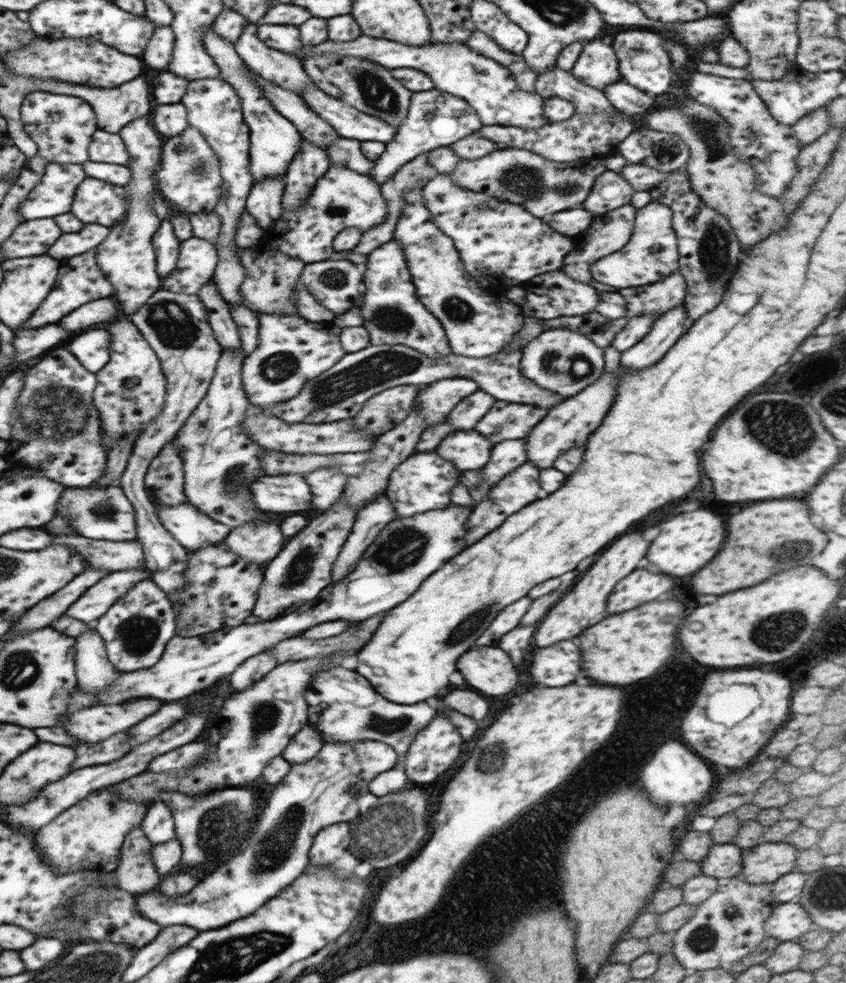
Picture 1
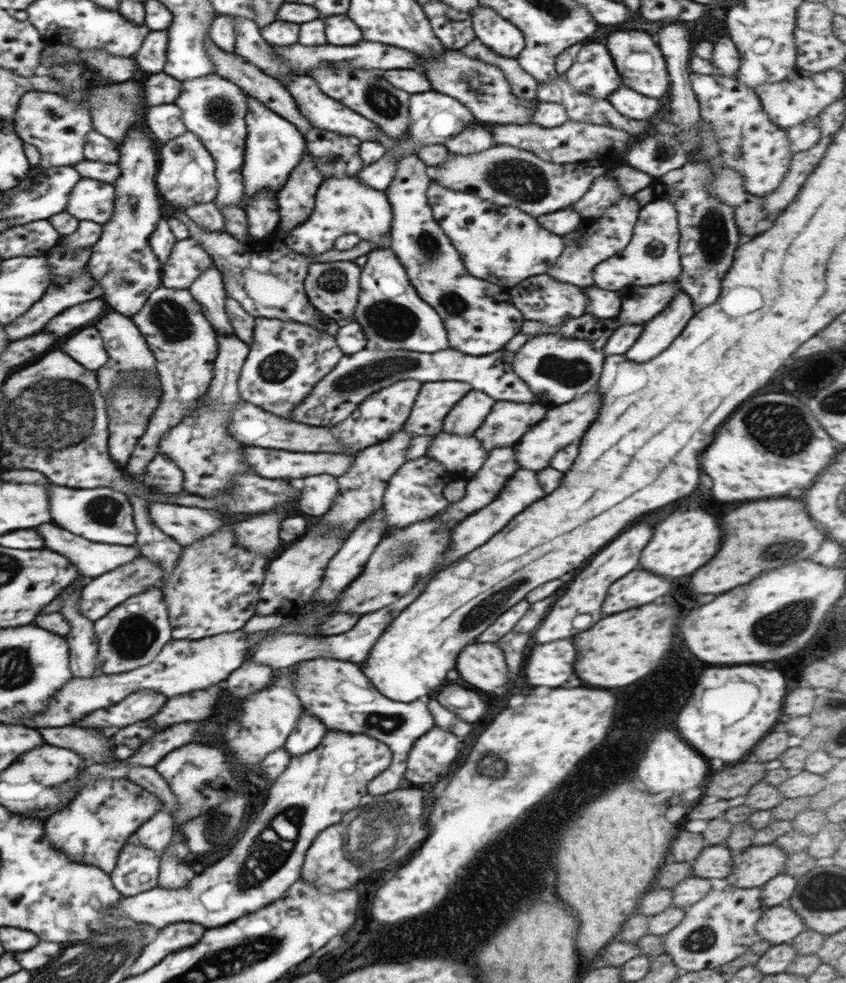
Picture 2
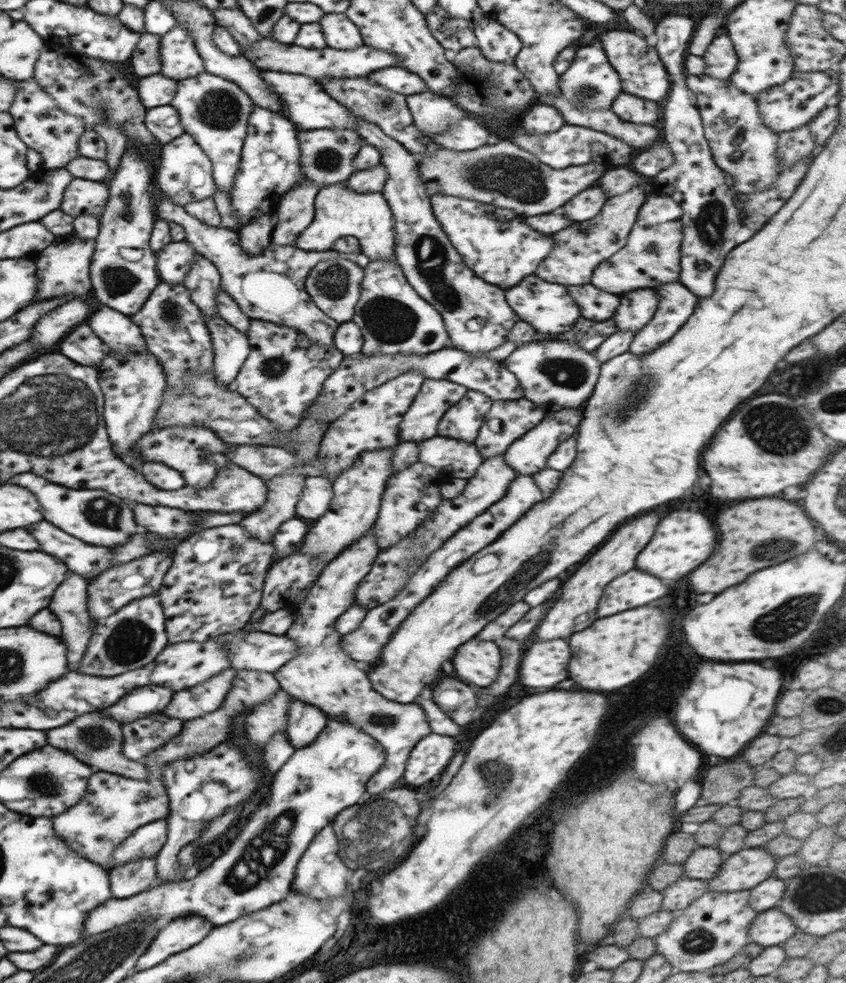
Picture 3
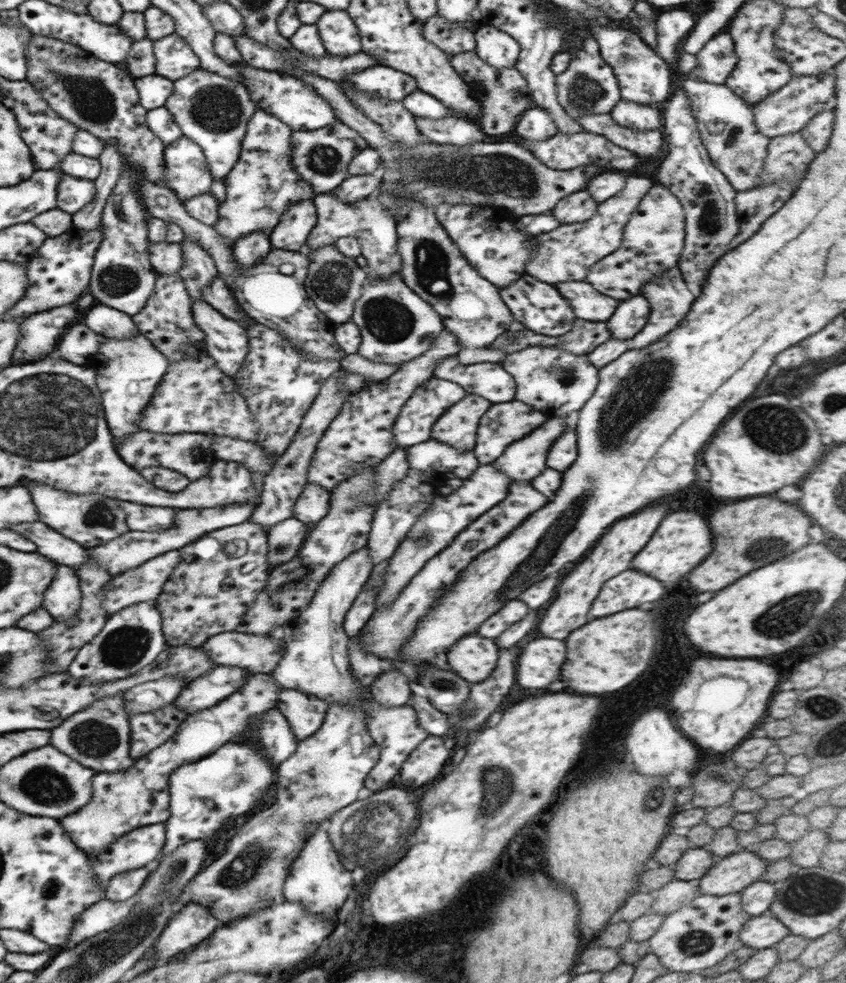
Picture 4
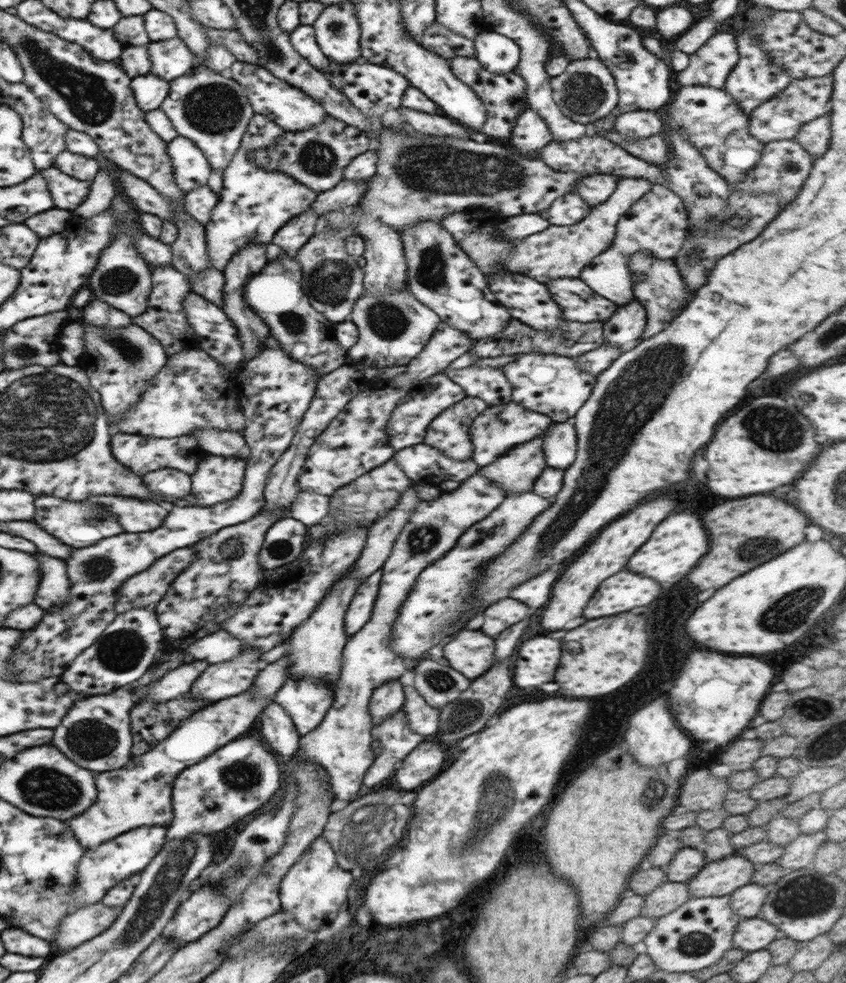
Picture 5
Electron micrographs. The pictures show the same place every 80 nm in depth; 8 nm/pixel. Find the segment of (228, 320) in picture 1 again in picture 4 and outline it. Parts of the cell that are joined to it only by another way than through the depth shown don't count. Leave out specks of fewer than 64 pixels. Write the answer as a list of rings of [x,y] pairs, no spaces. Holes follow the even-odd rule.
[[[186,233],[179,244],[184,253],[184,261],[177,274],[184,281],[192,300],[203,300],[203,288],[218,275],[217,266],[208,252],[200,244],[196,246],[196,242],[192,242],[192,238],[188,238]]]

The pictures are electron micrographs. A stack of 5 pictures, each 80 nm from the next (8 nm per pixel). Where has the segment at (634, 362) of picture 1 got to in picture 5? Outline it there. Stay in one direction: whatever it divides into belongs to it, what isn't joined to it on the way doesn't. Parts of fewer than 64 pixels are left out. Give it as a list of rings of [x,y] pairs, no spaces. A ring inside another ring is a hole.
[[[640,251],[629,256],[628,266],[635,276],[633,286],[635,299],[643,304],[647,313],[647,325],[638,340],[640,342],[652,338],[664,330],[665,325],[682,312],[684,306],[690,302],[689,291],[685,288],[682,277],[672,259],[661,259],[653,257],[650,251]]]

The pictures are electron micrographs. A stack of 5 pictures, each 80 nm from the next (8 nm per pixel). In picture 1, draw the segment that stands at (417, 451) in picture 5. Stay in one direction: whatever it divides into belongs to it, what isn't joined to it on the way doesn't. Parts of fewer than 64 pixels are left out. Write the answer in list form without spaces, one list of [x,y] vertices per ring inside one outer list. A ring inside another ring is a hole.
[[[472,429],[451,432],[434,451],[458,470],[479,470],[490,460],[494,446],[493,442]]]

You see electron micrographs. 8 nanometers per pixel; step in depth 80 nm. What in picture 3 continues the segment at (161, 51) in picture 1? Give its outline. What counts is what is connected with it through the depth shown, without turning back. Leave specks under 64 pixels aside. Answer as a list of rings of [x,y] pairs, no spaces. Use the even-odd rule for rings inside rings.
[[[142,32],[140,40],[128,60],[131,76],[134,79],[161,72],[161,36]]]

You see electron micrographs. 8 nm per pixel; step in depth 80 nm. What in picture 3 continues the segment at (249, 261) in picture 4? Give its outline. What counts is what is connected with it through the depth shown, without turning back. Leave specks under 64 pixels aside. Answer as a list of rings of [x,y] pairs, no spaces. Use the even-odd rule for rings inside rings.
[[[275,213],[258,215],[248,225],[239,230],[240,247],[250,256],[260,255],[271,244],[271,234],[275,228]]]

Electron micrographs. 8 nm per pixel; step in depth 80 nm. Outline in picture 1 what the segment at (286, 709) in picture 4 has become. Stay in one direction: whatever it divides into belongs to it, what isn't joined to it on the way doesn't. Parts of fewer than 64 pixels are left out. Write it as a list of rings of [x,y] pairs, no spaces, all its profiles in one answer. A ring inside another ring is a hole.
[[[309,724],[298,731],[285,746],[282,756],[291,764],[302,764],[322,748],[323,738],[320,731]]]

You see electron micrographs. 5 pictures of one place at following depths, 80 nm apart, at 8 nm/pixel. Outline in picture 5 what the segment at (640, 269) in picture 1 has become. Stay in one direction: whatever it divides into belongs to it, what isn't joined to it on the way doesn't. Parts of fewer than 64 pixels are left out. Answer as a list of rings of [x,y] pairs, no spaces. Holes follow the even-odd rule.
[[[654,184],[648,193],[644,194],[622,218],[618,219],[616,238],[612,246],[592,258],[590,264],[581,270],[579,278],[593,291],[614,304],[622,305],[632,302],[635,299],[633,293],[635,276],[628,266],[629,256],[640,251],[650,251],[653,257],[673,260],[676,253],[684,246],[689,228],[689,215],[682,199],[668,187]]]

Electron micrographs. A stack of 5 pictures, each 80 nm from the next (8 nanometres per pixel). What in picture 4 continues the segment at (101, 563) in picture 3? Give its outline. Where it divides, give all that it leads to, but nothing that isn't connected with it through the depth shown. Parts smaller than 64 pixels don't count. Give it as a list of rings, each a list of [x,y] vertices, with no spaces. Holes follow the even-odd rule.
[[[42,522],[14,524],[14,526],[10,526],[10,530],[20,532],[22,536],[28,536],[28,540],[32,540],[36,544],[36,550],[40,554],[48,556],[50,560],[56,563],[72,567],[74,570],[82,567],[89,555],[87,554],[88,548],[62,536],[62,534],[58,534],[58,532],[54,532],[52,528],[48,528]]]

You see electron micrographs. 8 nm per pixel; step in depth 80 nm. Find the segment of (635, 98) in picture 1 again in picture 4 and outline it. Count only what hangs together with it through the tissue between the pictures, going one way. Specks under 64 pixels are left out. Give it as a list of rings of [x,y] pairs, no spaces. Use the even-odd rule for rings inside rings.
[[[620,99],[610,112],[616,124],[634,130],[656,130],[662,124],[658,108]]]

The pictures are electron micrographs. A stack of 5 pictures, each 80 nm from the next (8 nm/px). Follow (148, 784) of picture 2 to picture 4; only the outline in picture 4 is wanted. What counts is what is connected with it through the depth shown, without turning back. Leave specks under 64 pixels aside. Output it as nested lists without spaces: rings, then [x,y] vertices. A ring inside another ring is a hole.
[[[120,694],[120,696],[101,698],[92,703],[90,708],[84,708],[76,712],[76,716],[70,716],[68,720],[64,720],[58,728],[52,730],[50,746],[58,748],[72,760],[99,773],[125,771],[134,764],[135,759],[129,755],[127,749],[129,742],[128,712],[125,709],[124,694]]]

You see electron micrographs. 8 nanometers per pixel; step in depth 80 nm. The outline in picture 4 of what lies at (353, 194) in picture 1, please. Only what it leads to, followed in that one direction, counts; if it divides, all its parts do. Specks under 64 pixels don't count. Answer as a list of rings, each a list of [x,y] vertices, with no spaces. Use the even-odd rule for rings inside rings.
[[[334,192],[315,194],[313,199],[317,211],[317,222],[306,239],[306,249],[318,250],[335,244],[340,238],[356,238],[361,245],[361,256],[367,260],[369,278],[389,278],[402,270],[402,257],[398,252],[396,219],[388,215],[382,200],[375,194],[352,203],[338,200]]]

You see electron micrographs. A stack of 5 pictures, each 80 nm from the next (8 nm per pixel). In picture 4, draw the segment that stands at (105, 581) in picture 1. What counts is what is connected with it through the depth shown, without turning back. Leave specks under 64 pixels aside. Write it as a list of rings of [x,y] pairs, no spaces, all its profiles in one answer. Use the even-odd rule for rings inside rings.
[[[180,549],[172,550],[154,560],[147,560],[138,568],[112,576],[103,590],[108,616],[131,604],[155,601],[180,561]]]

